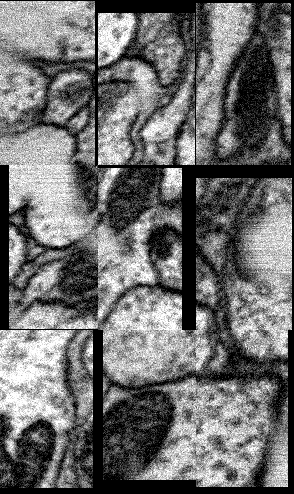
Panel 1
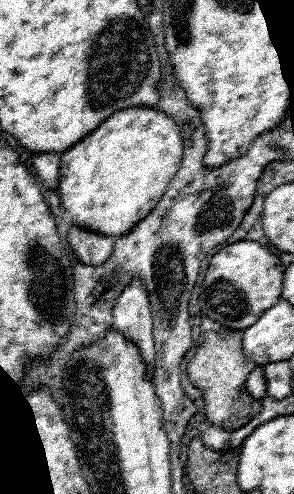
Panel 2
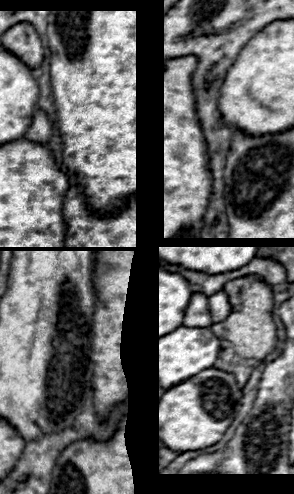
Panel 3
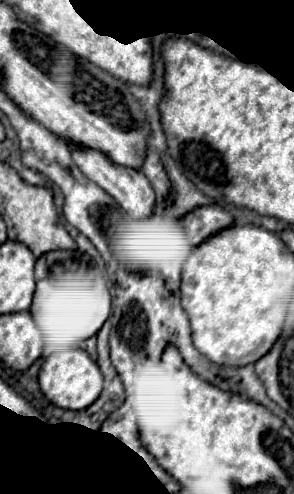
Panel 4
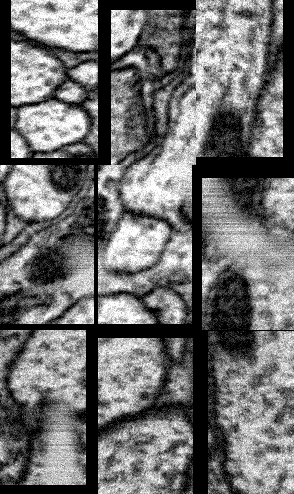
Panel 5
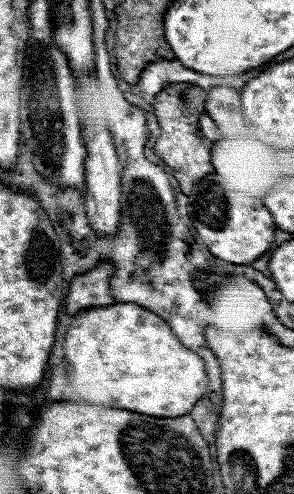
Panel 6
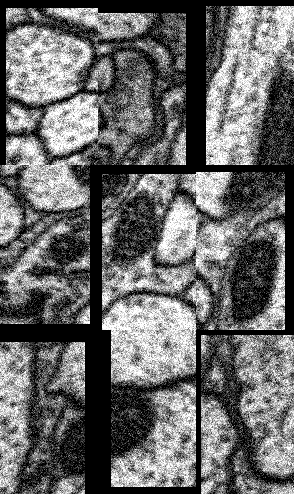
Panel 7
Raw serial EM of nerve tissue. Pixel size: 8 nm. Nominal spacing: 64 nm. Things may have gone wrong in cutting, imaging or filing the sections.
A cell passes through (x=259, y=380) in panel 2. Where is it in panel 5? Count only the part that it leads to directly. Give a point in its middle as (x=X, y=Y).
(x=89, y=75)

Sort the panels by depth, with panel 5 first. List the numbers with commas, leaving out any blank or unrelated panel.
5, 7, 3, 2, 4, 6, 1

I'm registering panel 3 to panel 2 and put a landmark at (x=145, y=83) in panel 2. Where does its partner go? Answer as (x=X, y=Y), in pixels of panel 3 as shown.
(x=242, y=149)

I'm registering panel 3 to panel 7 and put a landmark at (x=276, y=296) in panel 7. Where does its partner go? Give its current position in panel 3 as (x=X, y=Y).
(x=99, y=46)

